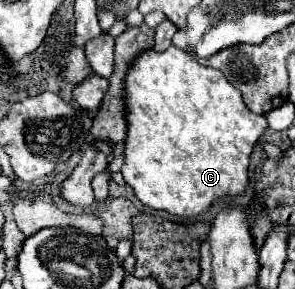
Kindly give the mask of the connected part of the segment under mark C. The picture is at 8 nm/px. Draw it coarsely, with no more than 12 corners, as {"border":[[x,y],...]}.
{"border":[[170,46],[126,74],[138,200],[198,216],[246,192],[266,132]]}

